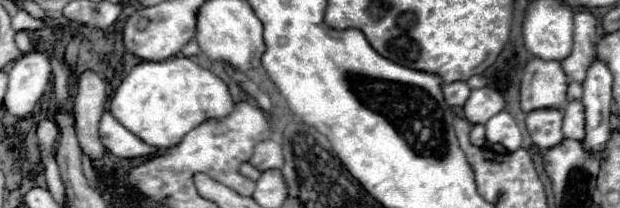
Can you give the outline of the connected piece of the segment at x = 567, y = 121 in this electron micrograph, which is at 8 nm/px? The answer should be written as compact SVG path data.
M569 101L563 111L563 135L581 141L585 137L585 111L581 101Z

